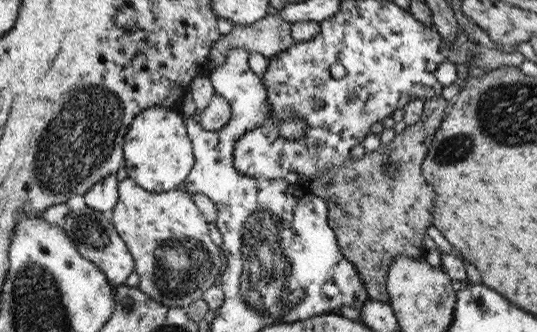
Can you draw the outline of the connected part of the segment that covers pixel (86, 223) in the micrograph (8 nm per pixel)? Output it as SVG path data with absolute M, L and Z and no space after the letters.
M84 207L80 213L70 210L64 217L62 225L64 233L68 238L72 236L72 241L79 255L87 261L94 263L96 267L104 273L106 280L114 287L122 286L127 281L129 275L135 271L132 255L128 252L127 245L118 235L109 215L94 211L92 208Z

